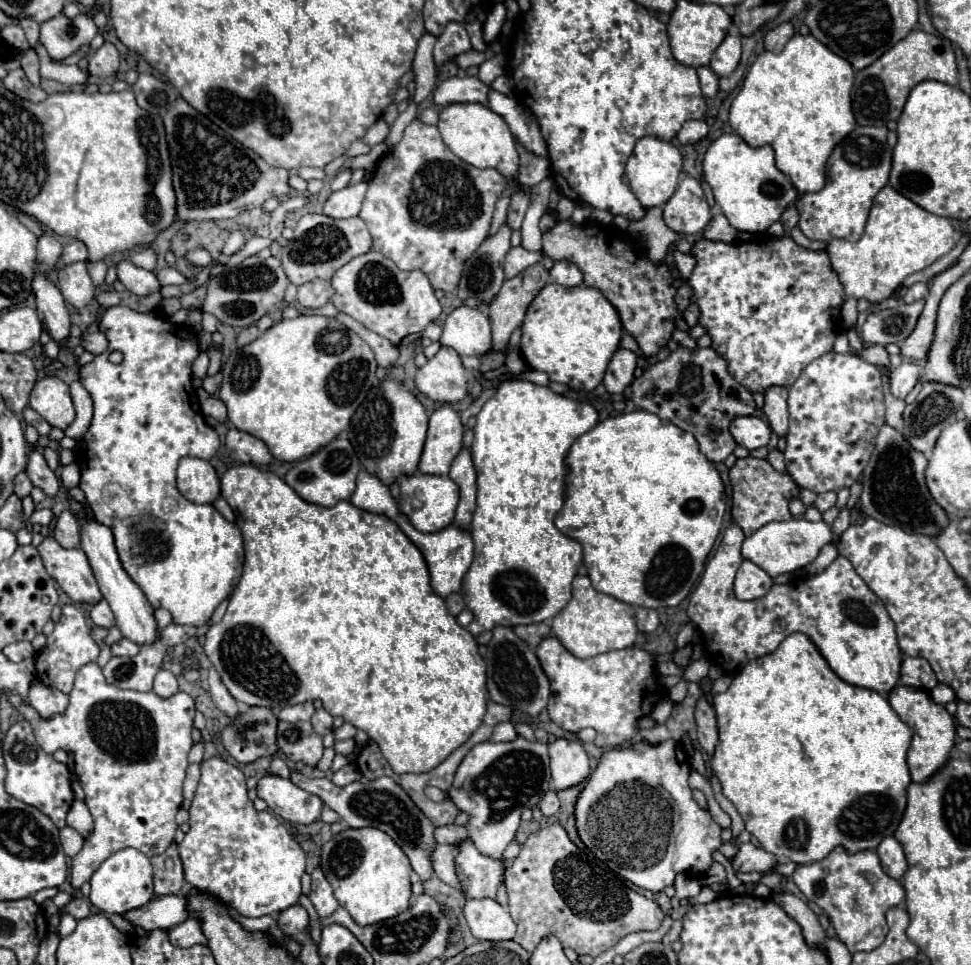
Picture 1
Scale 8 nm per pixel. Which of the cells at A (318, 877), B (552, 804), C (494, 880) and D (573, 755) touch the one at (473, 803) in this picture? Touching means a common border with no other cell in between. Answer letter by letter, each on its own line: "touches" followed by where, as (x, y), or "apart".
A: apart
B: touches (542, 796)
C: touches (481, 852)
D: touches (549, 766)

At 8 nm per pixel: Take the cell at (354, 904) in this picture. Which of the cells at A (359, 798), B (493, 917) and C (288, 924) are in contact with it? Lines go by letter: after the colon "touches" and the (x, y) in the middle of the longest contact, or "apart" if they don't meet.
A: touches (391, 838)
B: apart
C: apart

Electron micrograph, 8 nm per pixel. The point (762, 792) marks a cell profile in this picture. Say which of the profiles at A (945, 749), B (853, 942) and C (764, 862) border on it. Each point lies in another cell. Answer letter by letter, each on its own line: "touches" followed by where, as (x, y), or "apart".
A: touches (911, 737)
B: touches (832, 850)
C: touches (767, 851)

